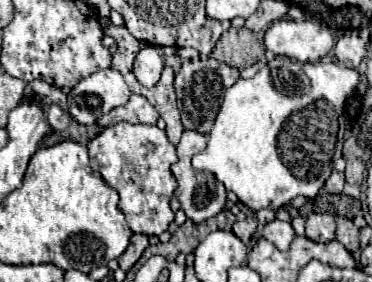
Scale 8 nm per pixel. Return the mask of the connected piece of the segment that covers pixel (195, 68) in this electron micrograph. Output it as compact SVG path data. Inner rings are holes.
M210 57L206 59L192 59L184 61L182 69L176 73L176 93L178 93L178 103L180 103L180 113L182 113L182 125L192 131L208 133L214 125L214 119L218 115L220 107L220 95L224 91L224 75L222 75L222 65Z

